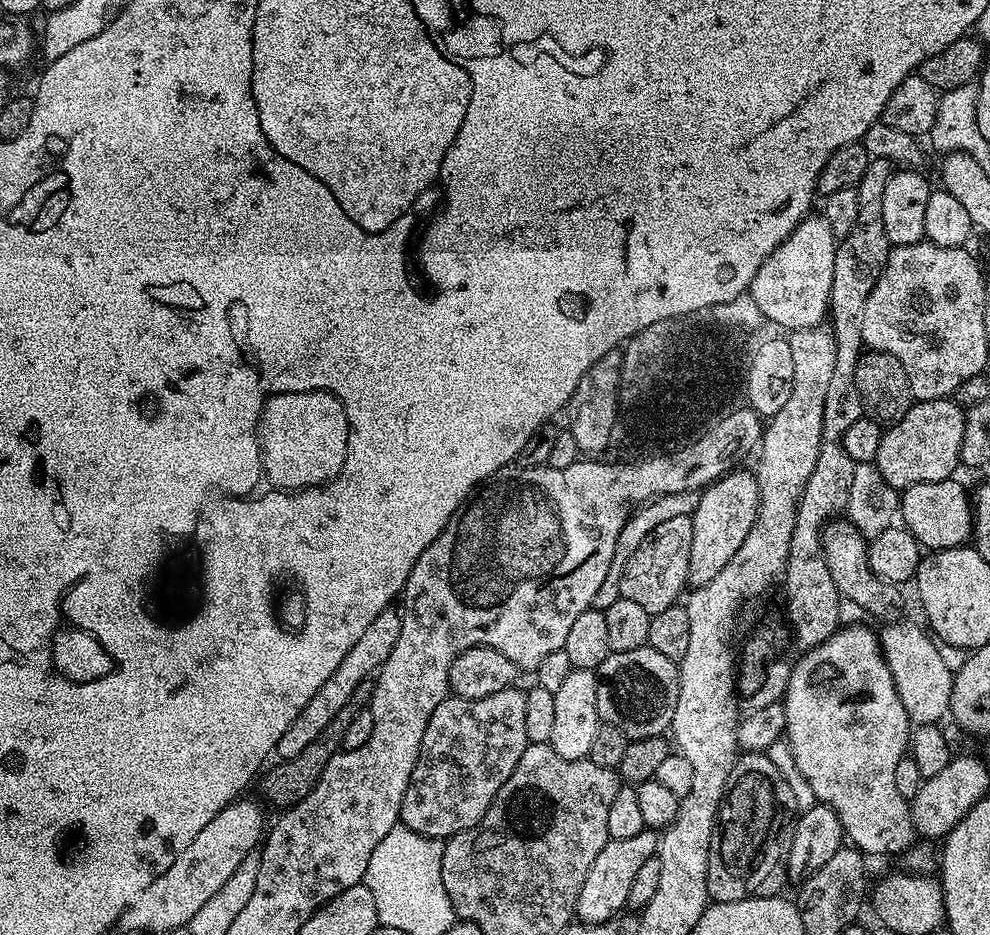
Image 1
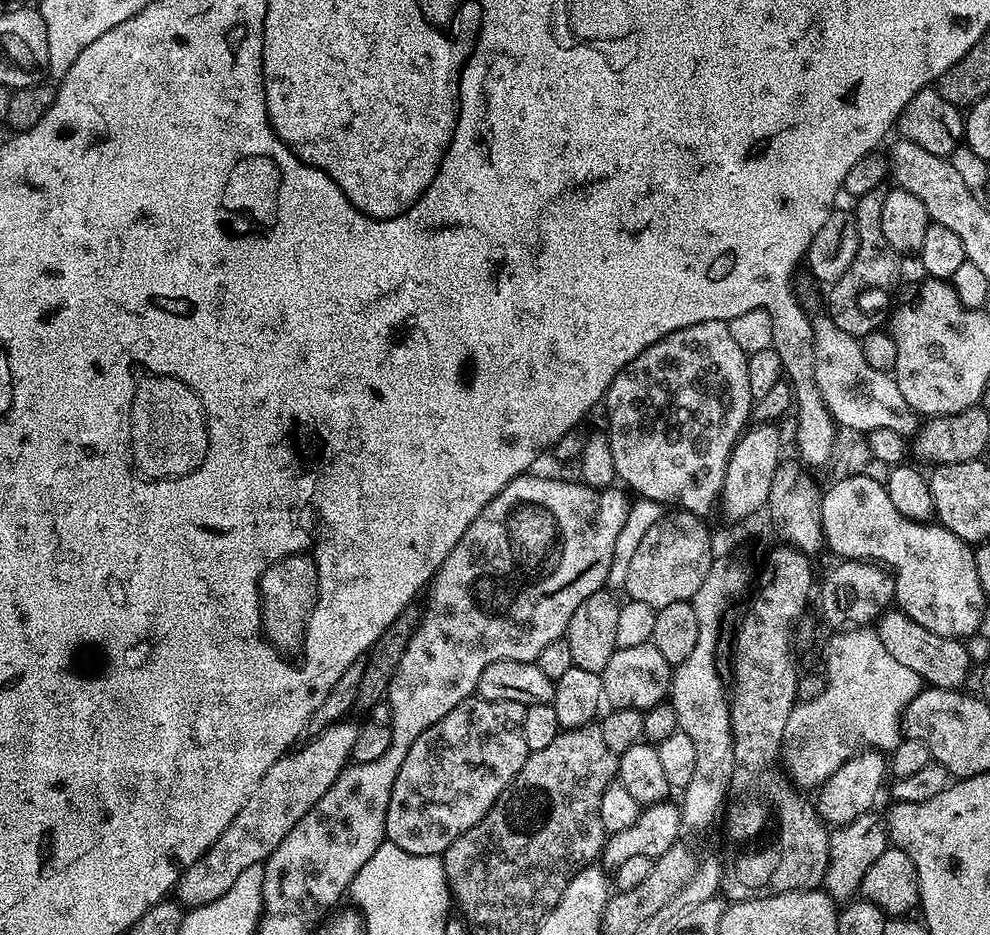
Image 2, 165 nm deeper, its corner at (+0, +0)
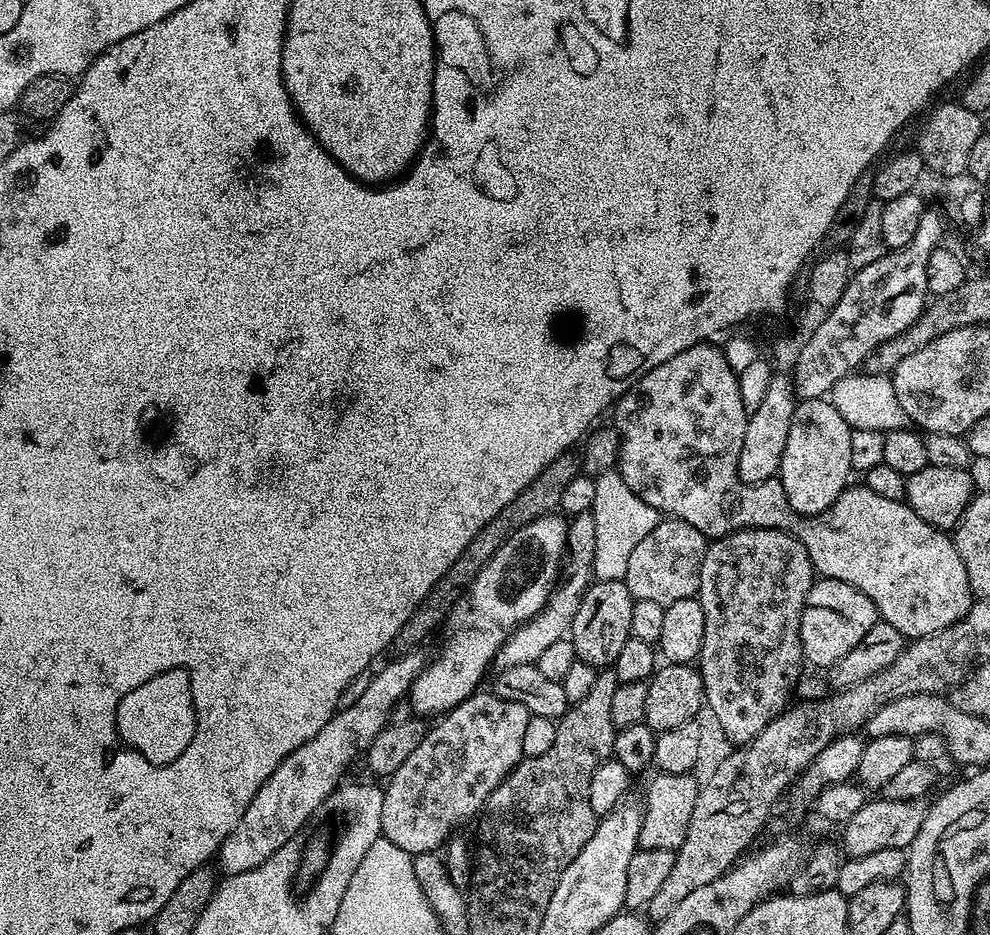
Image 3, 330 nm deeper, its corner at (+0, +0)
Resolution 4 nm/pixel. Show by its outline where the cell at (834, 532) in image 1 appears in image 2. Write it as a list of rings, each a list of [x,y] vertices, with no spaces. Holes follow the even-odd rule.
[[[899,610],[885,611],[879,617],[878,635],[882,646],[891,654],[900,665],[914,670],[914,674],[920,676],[925,685],[934,688],[954,688],[959,689],[960,684],[968,676],[970,661],[968,658],[968,648],[959,639],[951,640],[945,636],[934,634],[926,630],[926,626],[918,626],[914,618],[910,618],[905,612]]]

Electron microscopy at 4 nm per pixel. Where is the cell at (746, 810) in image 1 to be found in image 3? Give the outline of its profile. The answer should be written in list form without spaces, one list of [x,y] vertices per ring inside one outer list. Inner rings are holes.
[[[744,528],[730,533],[728,536],[713,539],[708,545],[702,558],[702,570],[700,571],[700,591],[698,599],[702,606],[702,614],[706,618],[706,630],[702,634],[702,650],[698,657],[700,677],[704,683],[704,699],[707,711],[712,711],[718,727],[724,731],[726,739],[732,746],[748,744],[770,723],[770,721],[785,711],[788,691],[793,691],[794,682],[801,679],[800,664],[804,660],[804,651],[800,648],[800,619],[806,602],[806,594],[814,583],[814,569],[810,562],[810,554],[806,546],[788,531],[780,531],[774,528]]]

